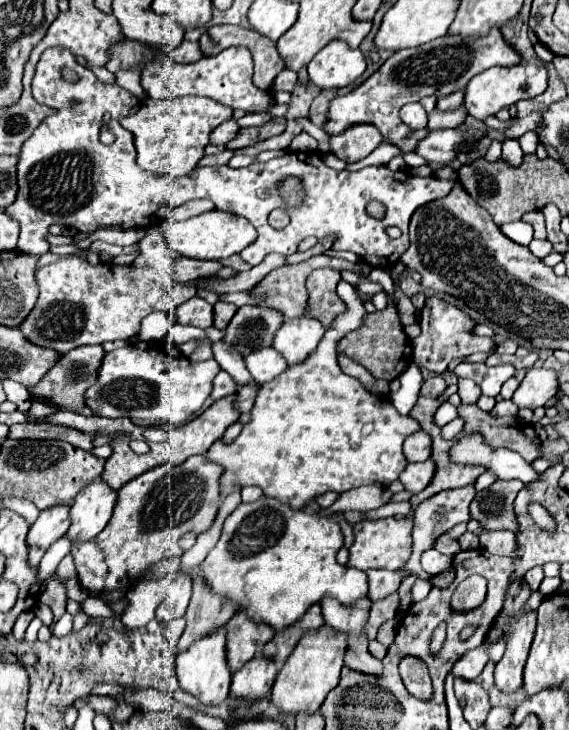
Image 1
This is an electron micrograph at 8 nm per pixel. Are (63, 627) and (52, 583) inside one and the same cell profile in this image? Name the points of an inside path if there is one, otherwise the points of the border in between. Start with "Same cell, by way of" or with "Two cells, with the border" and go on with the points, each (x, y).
Two cells, with the border (53, 635), (56, 621), (67, 612)

